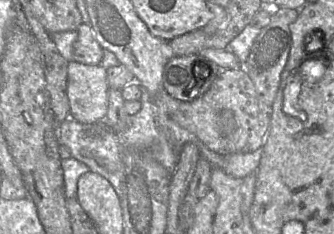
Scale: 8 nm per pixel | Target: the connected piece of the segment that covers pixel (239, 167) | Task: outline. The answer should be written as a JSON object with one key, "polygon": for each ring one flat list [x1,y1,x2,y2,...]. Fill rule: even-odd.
{"polygon":[[199,145,199,149,202,158,209,160,212,165,222,169,228,175,241,179,251,173,256,174,262,156,262,148,253,152,230,155,215,153,203,145]]}

